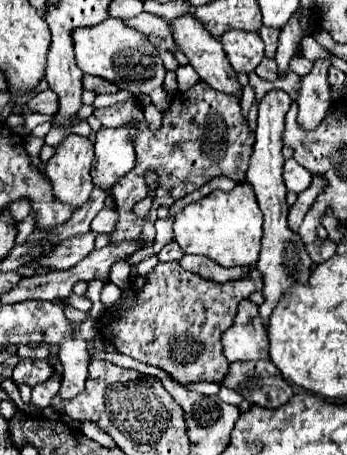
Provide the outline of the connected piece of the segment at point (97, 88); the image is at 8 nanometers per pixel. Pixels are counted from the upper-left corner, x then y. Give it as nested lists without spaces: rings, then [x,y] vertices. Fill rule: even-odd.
[[[84,76],[82,84],[84,84],[86,90],[92,90],[96,94],[112,94],[112,92],[120,90],[116,84],[110,84],[108,80],[102,80],[98,76]]]

